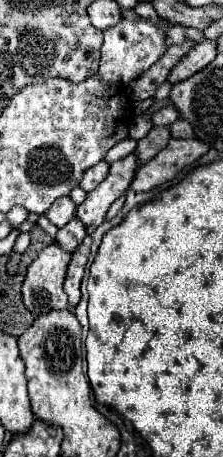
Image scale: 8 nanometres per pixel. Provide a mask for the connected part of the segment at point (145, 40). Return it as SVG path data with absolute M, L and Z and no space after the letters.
M139 19L139 21L121 21L117 27L105 31L105 41L101 47L101 63L99 73L105 83L129 83L137 79L145 69L149 69L153 63L157 63L163 53L167 51L165 43L165 31L171 27L169 21L163 21L161 27L155 27L153 23Z

